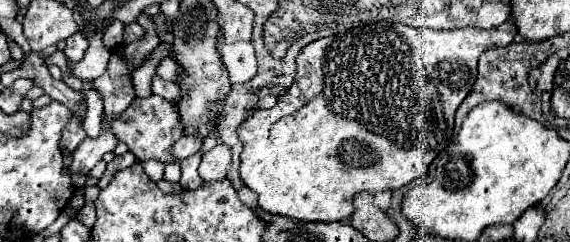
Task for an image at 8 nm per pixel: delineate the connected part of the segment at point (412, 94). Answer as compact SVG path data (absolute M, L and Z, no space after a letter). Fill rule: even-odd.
M507 21L501 27L495 29L477 29L477 27L463 27L463 29L451 29L451 31L433 31L433 29L415 29L399 23L369 23L369 25L359 25L349 31L341 31L331 37L317 39L303 47L297 55L297 75L289 91L277 99L277 105L273 109L255 109L239 127L239 139L243 143L243 153L241 153L241 179L243 183L253 189L259 195L259 207L275 213L275 215L285 215L297 221L343 221L351 217L353 213L353 195L357 191L385 191L385 189L399 189L419 177L423 177L431 165L431 161L449 145L449 139L453 135L453 117L461 101L467 97L471 91L475 77L477 77L477 59L483 51L493 49L493 47L505 47L513 41L517 33L517 27Z

